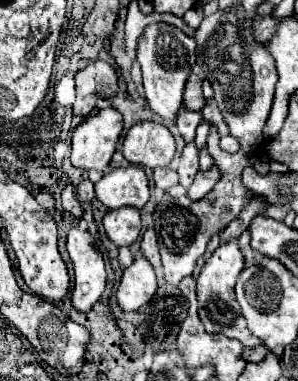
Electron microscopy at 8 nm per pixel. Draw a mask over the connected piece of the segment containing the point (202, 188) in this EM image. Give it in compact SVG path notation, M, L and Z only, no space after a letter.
M214 165L210 171L206 171L206 173L198 171L194 183L192 183L190 189L188 189L188 197L190 197L192 201L202 199L202 195L208 195L208 191L212 191L212 187L216 185L218 179L220 179L220 171L218 171L216 165Z

